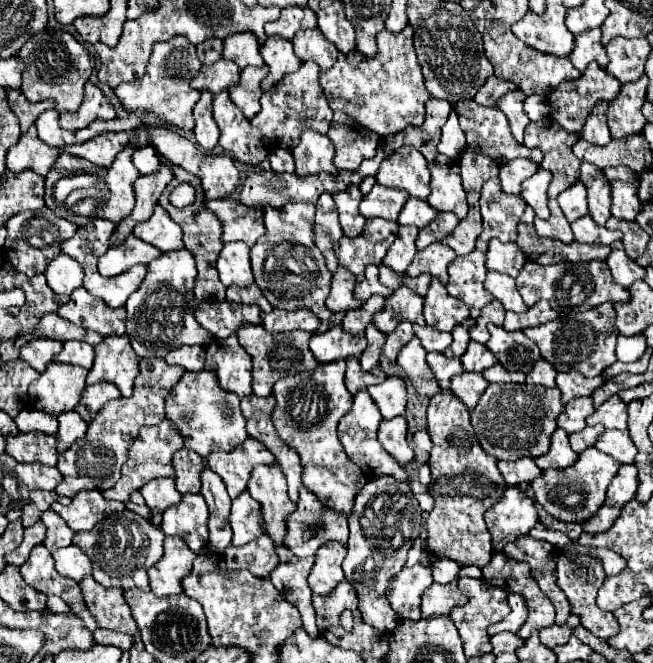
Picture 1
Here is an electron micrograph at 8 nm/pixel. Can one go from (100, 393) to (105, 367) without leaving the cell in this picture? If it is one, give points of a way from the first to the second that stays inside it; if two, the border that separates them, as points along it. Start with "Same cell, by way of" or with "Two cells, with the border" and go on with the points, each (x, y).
Two cells, with the border (87, 386), (93, 386), (94, 384), (99, 384), (102, 382), (111, 382), (112, 384), (115, 384), (118, 387), (118, 390), (120, 390), (121, 397)

